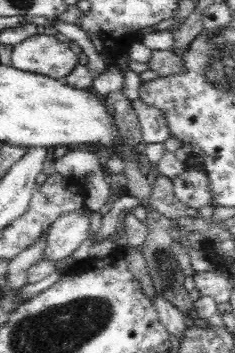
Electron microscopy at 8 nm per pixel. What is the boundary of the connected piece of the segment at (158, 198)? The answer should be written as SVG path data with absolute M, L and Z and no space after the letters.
M159 174L155 179L152 185L152 193L150 194L150 203L159 214L174 222L181 216L199 216L198 209L188 207L176 197L171 178L165 175Z

